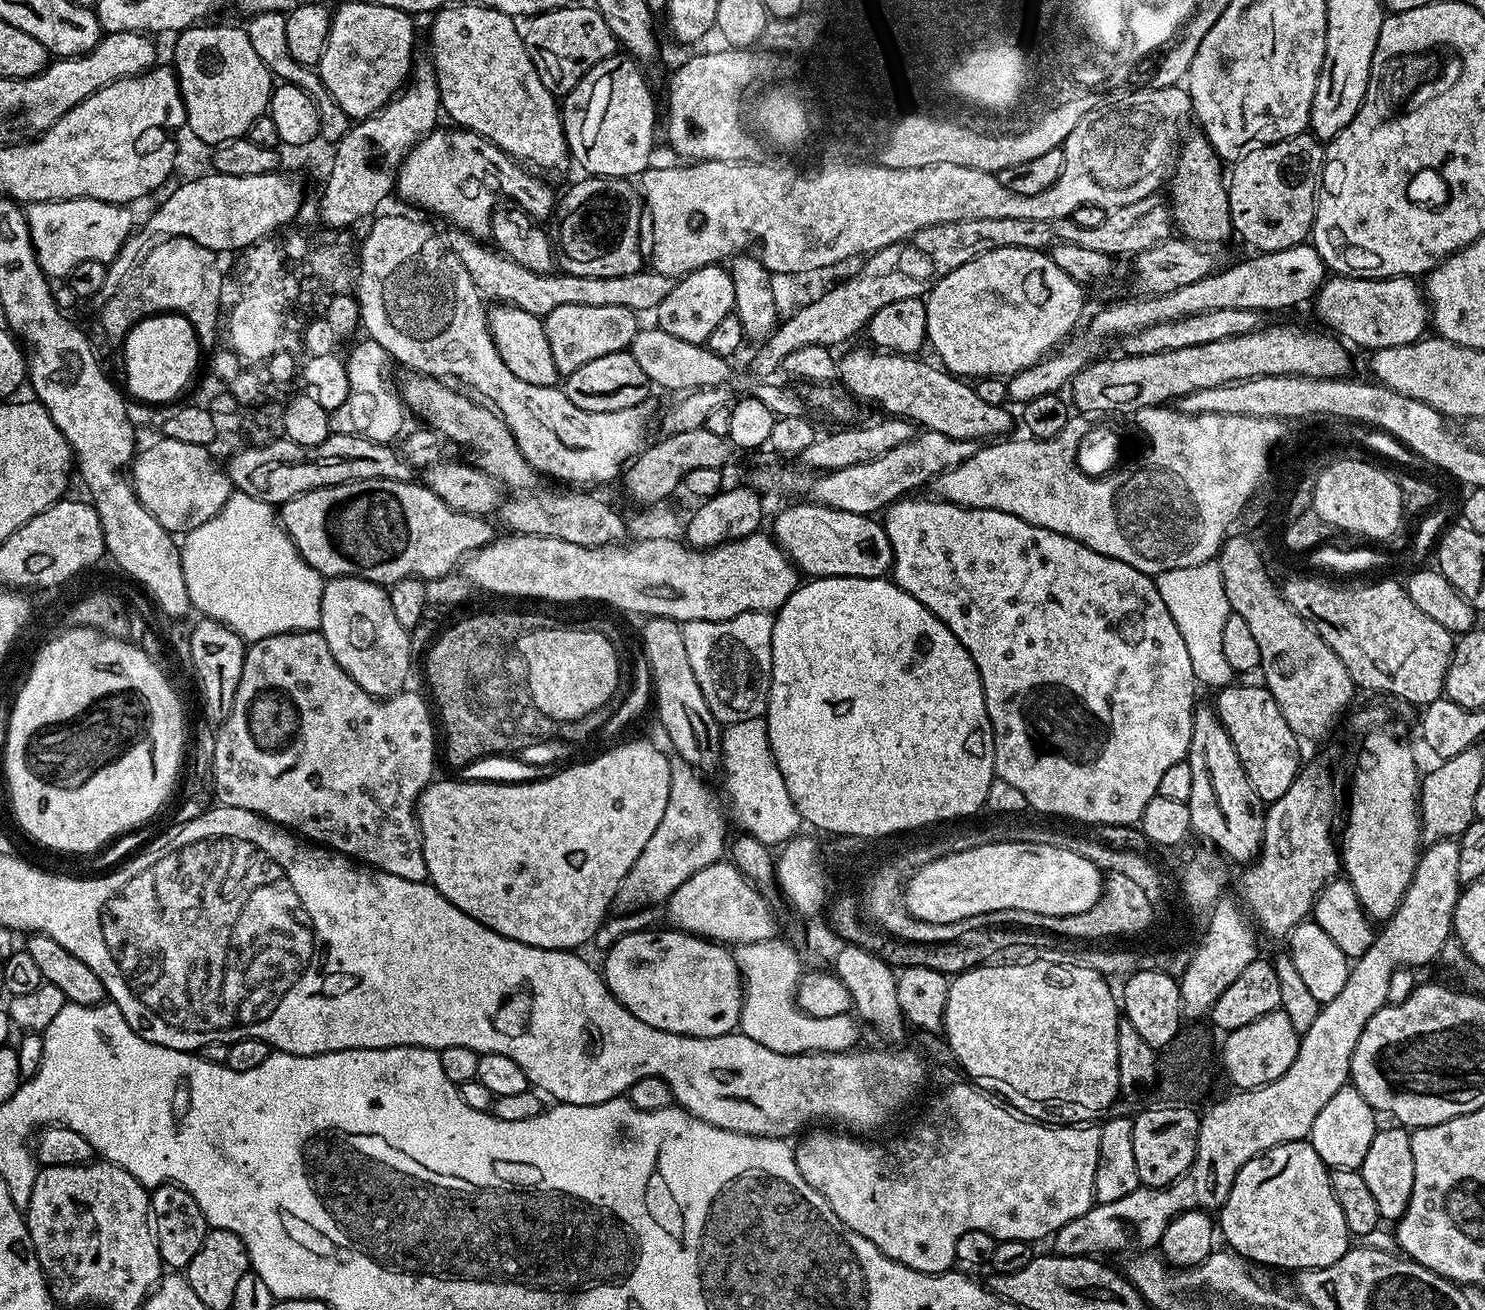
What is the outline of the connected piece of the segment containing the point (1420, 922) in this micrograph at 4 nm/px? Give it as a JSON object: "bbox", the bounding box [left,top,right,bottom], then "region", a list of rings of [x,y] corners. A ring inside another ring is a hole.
{"bbox":[1051,839,1462,1256],"region":[[[1459,839],[1439,840],[1434,844],[1427,845],[1421,851],[1419,858],[1416,860],[1416,869],[1410,878],[1410,886],[1406,890],[1406,894],[1402,894],[1402,902],[1394,910],[1394,914],[1383,925],[1384,928],[1379,929],[1378,935],[1373,939],[1370,950],[1366,950],[1366,954],[1355,957],[1354,963],[1349,970],[1349,976],[1346,978],[1346,984],[1334,998],[1322,1004],[1318,1018],[1314,1018],[1310,1030],[1306,1030],[1300,1037],[1300,1045],[1298,1046],[1298,1054],[1294,1058],[1294,1062],[1290,1062],[1290,1070],[1286,1070],[1286,1074],[1282,1074],[1282,1078],[1278,1078],[1269,1084],[1263,1084],[1257,1088],[1245,1088],[1243,1090],[1233,1091],[1233,1096],[1228,1096],[1225,1100],[1220,1100],[1217,1104],[1212,1104],[1208,1108],[1208,1113],[1200,1116],[1200,1133],[1198,1134],[1198,1146],[1194,1154],[1194,1162],[1186,1170],[1186,1174],[1182,1174],[1174,1182],[1170,1182],[1164,1188],[1146,1188],[1139,1187],[1134,1190],[1134,1194],[1126,1194],[1126,1198],[1118,1198],[1114,1202],[1106,1202],[1105,1204],[1093,1203],[1092,1208],[1086,1214],[1082,1214],[1078,1218],[1074,1218],[1070,1222],[1066,1222],[1066,1226],[1059,1228],[1055,1236],[1051,1237],[1051,1251],[1058,1256],[1096,1256],[1104,1254],[1100,1252],[1124,1252],[1131,1253],[1133,1250],[1152,1250],[1157,1247],[1162,1238],[1162,1234],[1166,1234],[1166,1226],[1170,1226],[1170,1222],[1178,1214],[1183,1212],[1202,1211],[1209,1214],[1215,1213],[1226,1202],[1226,1198],[1230,1194],[1230,1186],[1234,1186],[1234,1178],[1238,1174],[1238,1170],[1242,1170],[1242,1166],[1246,1166],[1246,1162],[1250,1162],[1250,1158],[1258,1158],[1258,1154],[1262,1154],[1266,1150],[1270,1150],[1279,1144],[1286,1142],[1294,1142],[1295,1140],[1305,1139],[1311,1133],[1314,1126],[1314,1118],[1318,1118],[1318,1114],[1322,1111],[1322,1106],[1326,1106],[1326,1102],[1330,1102],[1330,1098],[1334,1098],[1334,1094],[1338,1094],[1338,1090],[1342,1090],[1349,1083],[1350,1073],[1352,1071],[1352,1055],[1354,1054],[1354,1046],[1358,1046],[1358,1038],[1362,1038],[1362,1030],[1366,1030],[1366,1022],[1370,1022],[1370,1018],[1374,1018],[1374,1014],[1378,1014],[1378,1010],[1382,1010],[1384,1005],[1388,1003],[1388,995],[1390,994],[1390,974],[1394,974],[1399,968],[1410,968],[1420,970],[1423,964],[1428,964],[1431,960],[1434,962],[1440,960],[1440,951],[1450,942],[1453,935],[1452,919],[1454,918],[1454,910],[1456,903],[1462,891],[1460,875],[1458,874],[1458,858],[1460,857]]]}

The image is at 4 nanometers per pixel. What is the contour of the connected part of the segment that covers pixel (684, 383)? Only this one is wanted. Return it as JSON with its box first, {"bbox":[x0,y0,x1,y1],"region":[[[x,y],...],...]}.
{"bbox":[630,326,732,394],"region":[[[655,326],[641,327],[632,343],[630,351],[634,362],[642,366],[649,385],[665,388],[668,392],[683,394],[694,392],[697,388],[719,388],[729,383],[732,368],[725,357],[709,352],[704,344],[682,342],[682,338],[674,338],[674,334],[666,334],[666,330]]]}

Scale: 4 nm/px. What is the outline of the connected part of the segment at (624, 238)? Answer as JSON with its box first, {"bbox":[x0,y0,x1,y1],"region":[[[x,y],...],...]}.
{"bbox":[550,175,642,278],"region":[[[585,175],[564,197],[554,204],[554,215],[550,223],[550,239],[554,249],[554,260],[559,271],[575,276],[597,276],[618,278],[618,274],[634,274],[641,271],[640,264],[640,216],[642,220],[642,197],[637,185],[628,178],[615,176]]]}

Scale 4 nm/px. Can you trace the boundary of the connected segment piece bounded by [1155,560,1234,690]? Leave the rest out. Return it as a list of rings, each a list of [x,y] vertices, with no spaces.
[[[1207,560],[1205,564],[1186,566],[1182,570],[1166,570],[1155,577],[1155,582],[1162,602],[1166,602],[1166,610],[1170,610],[1170,618],[1174,618],[1174,626],[1178,626],[1178,634],[1182,634],[1182,642],[1186,642],[1197,685],[1204,687],[1205,684],[1211,690],[1229,687],[1234,673],[1222,650],[1222,629],[1230,609],[1219,563]]]

